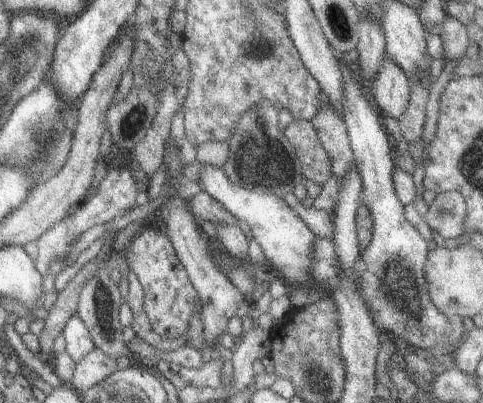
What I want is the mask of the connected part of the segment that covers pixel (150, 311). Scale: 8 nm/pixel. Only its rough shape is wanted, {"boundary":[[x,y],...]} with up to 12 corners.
{"boundary":[[156,222],[125,249],[144,310],[180,338],[198,294]]}

